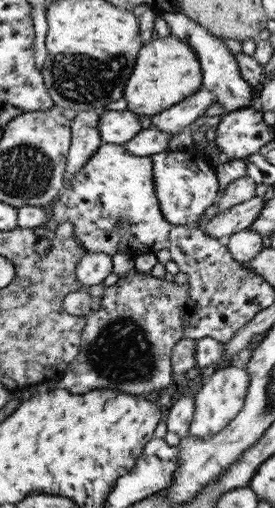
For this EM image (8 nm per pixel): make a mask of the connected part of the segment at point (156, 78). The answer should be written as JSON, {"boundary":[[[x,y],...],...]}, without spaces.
{"boundary":[[[170,34],[162,40],[144,43],[137,55],[136,64],[129,81],[125,84],[123,97],[128,111],[137,116],[156,116],[174,104],[182,102],[203,86],[203,74],[194,49],[188,41]]]}

